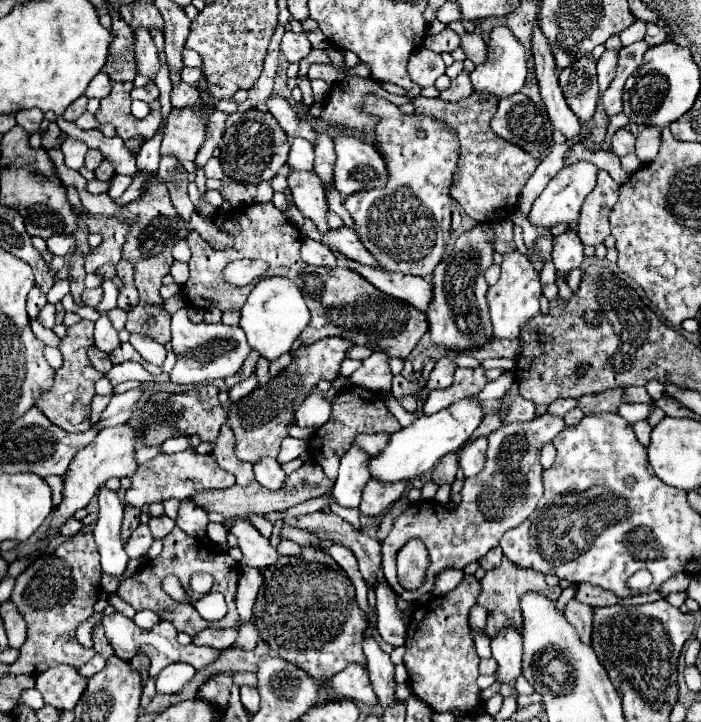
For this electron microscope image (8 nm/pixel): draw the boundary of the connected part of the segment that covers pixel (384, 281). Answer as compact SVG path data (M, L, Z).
M334 252L334 254L344 258L346 268L358 272L372 286L376 286L380 292L386 292L388 296L396 296L398 300L406 300L408 304L414 304L414 308L426 312L426 304L430 304L430 284L424 278L394 274L388 270L380 270L380 268L372 268L372 266L354 262L338 252Z

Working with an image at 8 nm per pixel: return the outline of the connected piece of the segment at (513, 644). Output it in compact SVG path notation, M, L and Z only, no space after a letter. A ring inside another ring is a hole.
M502 628L490 638L492 656L498 662L498 678L514 688L514 680L520 676L522 664L522 638L516 628Z

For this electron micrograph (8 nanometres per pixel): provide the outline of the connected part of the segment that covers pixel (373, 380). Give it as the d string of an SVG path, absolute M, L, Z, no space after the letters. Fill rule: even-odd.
M376 352L374 356L362 362L362 366L350 376L350 382L372 392L388 392L392 382L388 358L390 356L386 352Z

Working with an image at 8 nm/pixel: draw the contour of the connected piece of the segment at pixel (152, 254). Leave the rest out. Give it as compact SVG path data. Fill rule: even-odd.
M48 150L48 156L50 156L52 164L54 164L54 170L56 170L56 176L60 178L60 182L64 186L76 186L78 188L80 198L82 198L82 206L86 208L88 214L112 214L118 220L132 220L130 232L128 232L126 242L124 242L122 256L126 260L130 260L134 264L134 268L136 268L134 284L136 284L138 294L140 294L140 304L134 310L128 312L126 330L128 332L138 332L138 334L150 336L156 342L166 344L170 340L170 316L162 308L160 286L162 286L162 278L170 272L170 266L174 262L174 258L172 258L172 246L180 240L180 236L188 236L188 232L190 232L186 220L172 206L166 184L160 184L160 182L152 180L150 186L146 188L146 192L142 194L142 198L134 200L132 204L118 206L108 194L88 194L86 192L86 180L80 176L78 170L70 170L64 164L62 150ZM148 318L154 318L154 324L152 326L148 326Z

